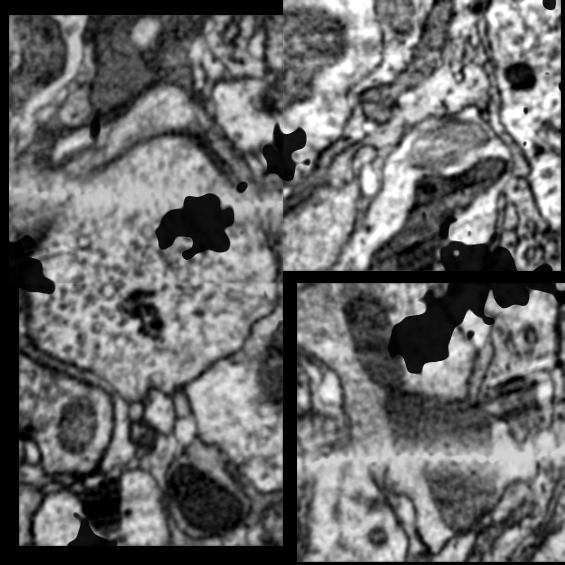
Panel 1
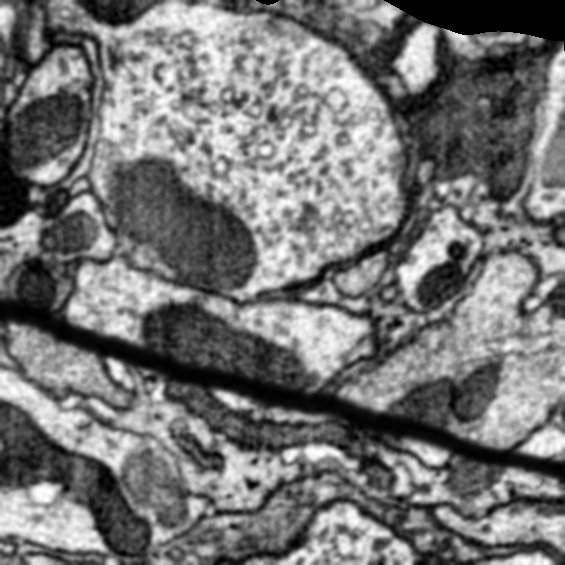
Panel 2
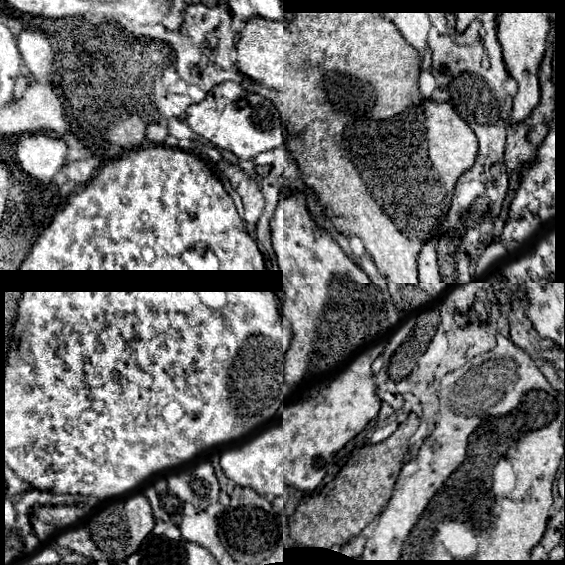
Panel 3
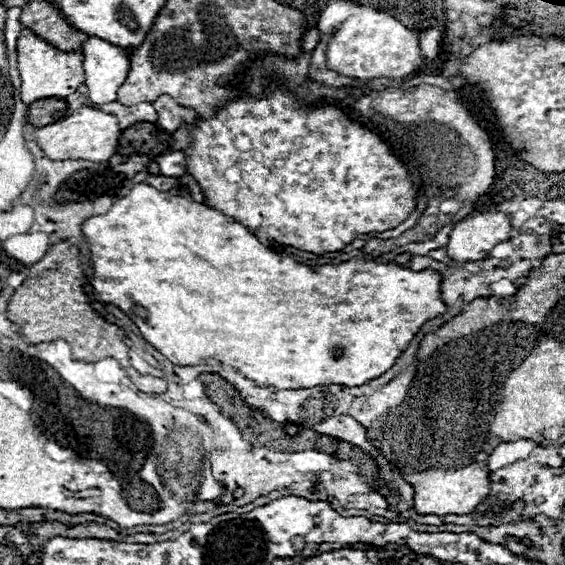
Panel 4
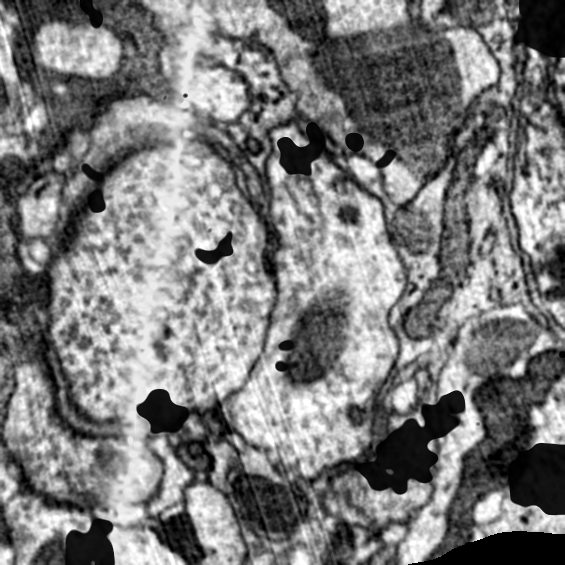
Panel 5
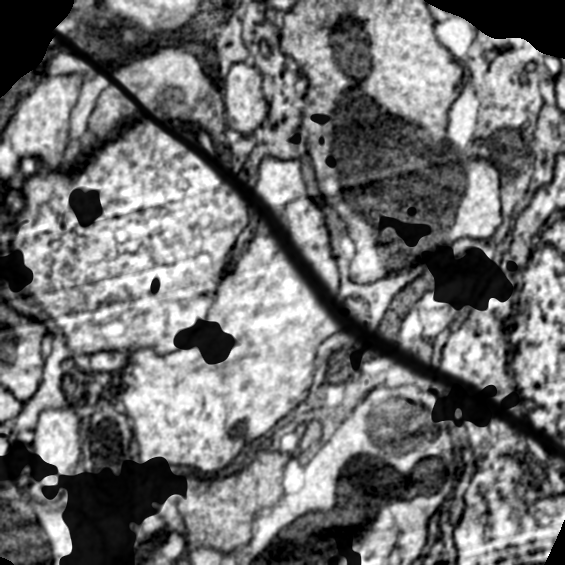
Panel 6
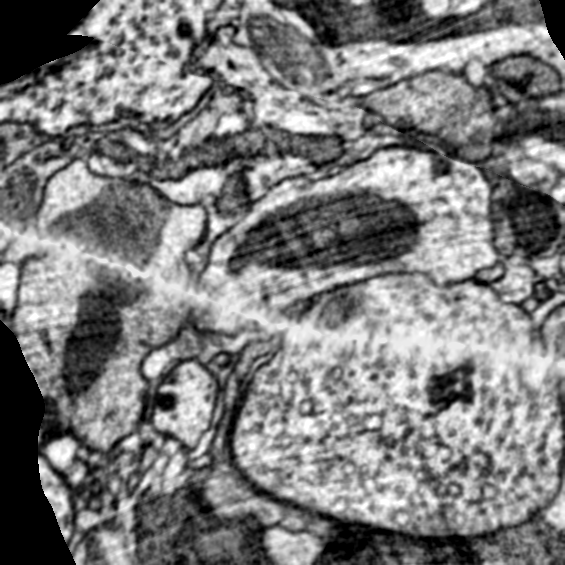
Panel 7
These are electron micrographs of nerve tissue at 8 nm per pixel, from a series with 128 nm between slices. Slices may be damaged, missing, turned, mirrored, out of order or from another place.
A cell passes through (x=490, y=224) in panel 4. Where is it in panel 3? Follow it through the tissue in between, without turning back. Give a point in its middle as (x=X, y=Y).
(x=241, y=123)

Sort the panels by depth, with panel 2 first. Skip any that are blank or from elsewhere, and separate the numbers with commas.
2, 3, 7, 1, 5, 6, 4

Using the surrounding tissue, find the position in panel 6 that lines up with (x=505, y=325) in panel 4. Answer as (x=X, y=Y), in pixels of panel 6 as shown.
(x=333, y=96)

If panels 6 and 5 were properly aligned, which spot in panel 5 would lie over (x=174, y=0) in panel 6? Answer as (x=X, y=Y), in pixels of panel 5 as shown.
(x=103, y=51)

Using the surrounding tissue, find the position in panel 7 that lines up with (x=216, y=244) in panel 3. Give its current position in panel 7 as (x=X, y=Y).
(x=300, y=363)

